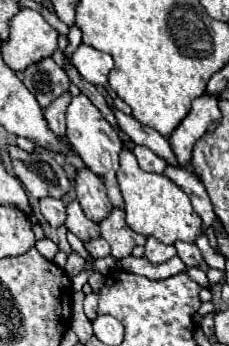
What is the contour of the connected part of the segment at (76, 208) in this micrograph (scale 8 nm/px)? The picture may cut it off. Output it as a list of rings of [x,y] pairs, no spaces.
[[[76,199],[68,203],[66,213],[68,213],[66,227],[68,227],[76,237],[80,237],[82,241],[88,241],[88,239],[94,239],[94,237],[100,235],[98,223],[90,221],[90,219],[84,215],[84,211],[82,211],[82,207],[80,207],[80,203],[78,203]]]

